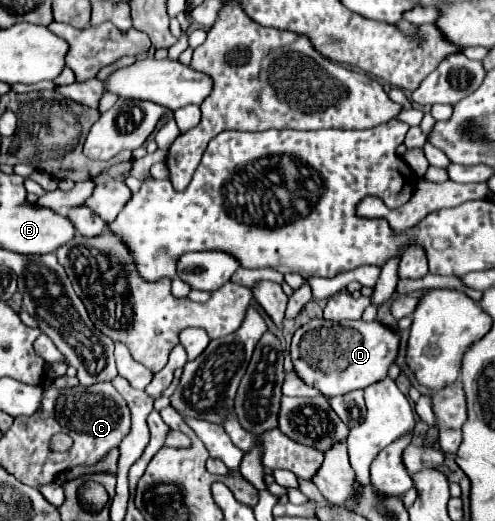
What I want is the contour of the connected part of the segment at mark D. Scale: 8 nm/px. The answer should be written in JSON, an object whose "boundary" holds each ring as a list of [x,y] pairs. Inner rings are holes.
{"boundary":[[[315,318],[303,324],[291,342],[291,360],[299,378],[321,390],[325,396],[339,396],[387,378],[391,364],[397,360],[401,336],[379,320],[323,320]]]}

